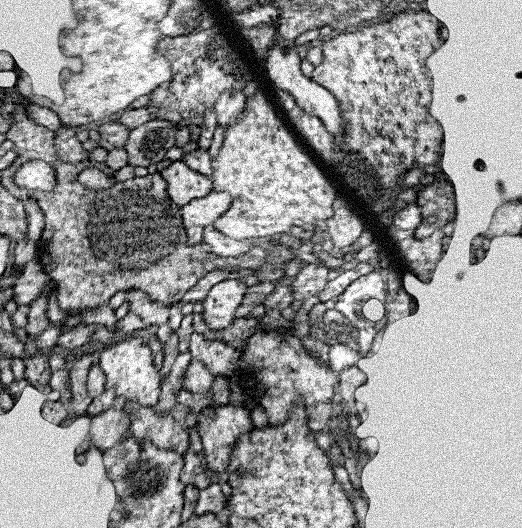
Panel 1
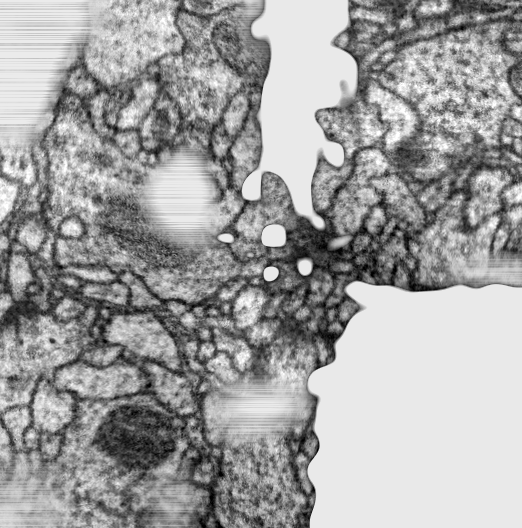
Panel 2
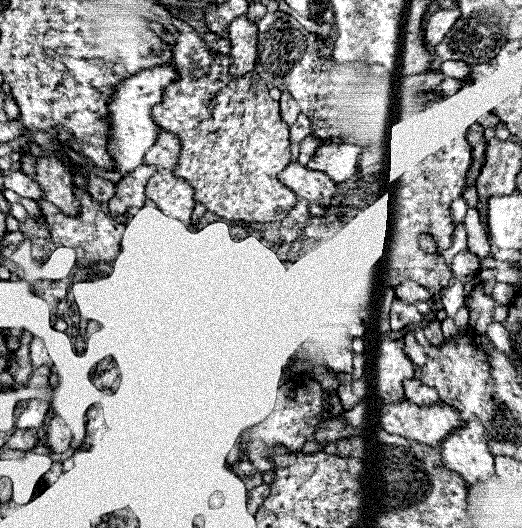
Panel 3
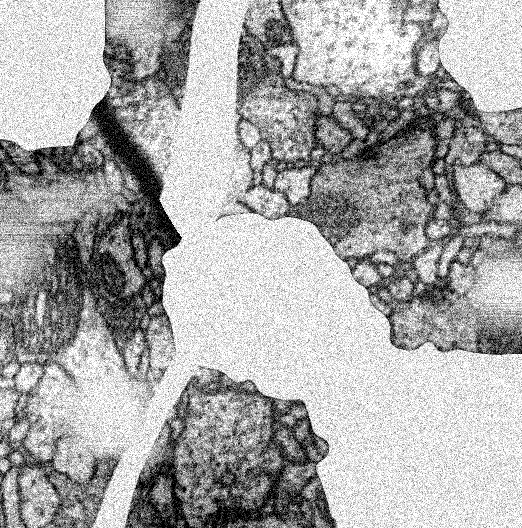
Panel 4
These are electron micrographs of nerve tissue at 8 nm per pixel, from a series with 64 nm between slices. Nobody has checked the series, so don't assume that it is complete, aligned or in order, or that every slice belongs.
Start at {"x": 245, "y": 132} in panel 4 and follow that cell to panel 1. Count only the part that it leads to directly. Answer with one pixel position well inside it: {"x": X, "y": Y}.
{"x": 227, "y": 106}

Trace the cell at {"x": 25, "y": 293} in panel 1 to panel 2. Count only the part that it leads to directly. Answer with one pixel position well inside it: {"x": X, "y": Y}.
{"x": 29, "y": 234}

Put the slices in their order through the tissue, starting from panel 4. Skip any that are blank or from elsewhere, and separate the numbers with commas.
4, 3, 2, 1

